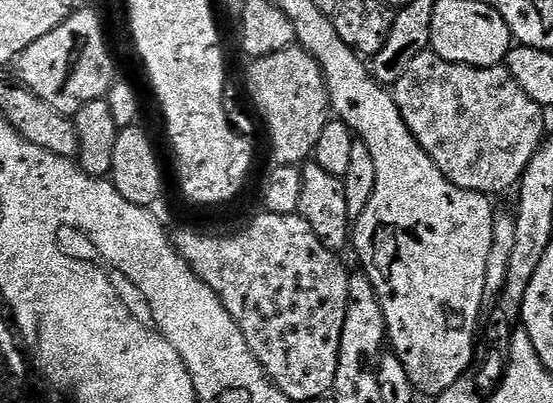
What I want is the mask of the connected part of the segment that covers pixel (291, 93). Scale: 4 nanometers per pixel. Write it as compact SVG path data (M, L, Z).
M290 47L258 57L249 69L249 93L269 128L274 165L301 165L317 152L320 137L331 120L329 92L321 64L305 49Z

